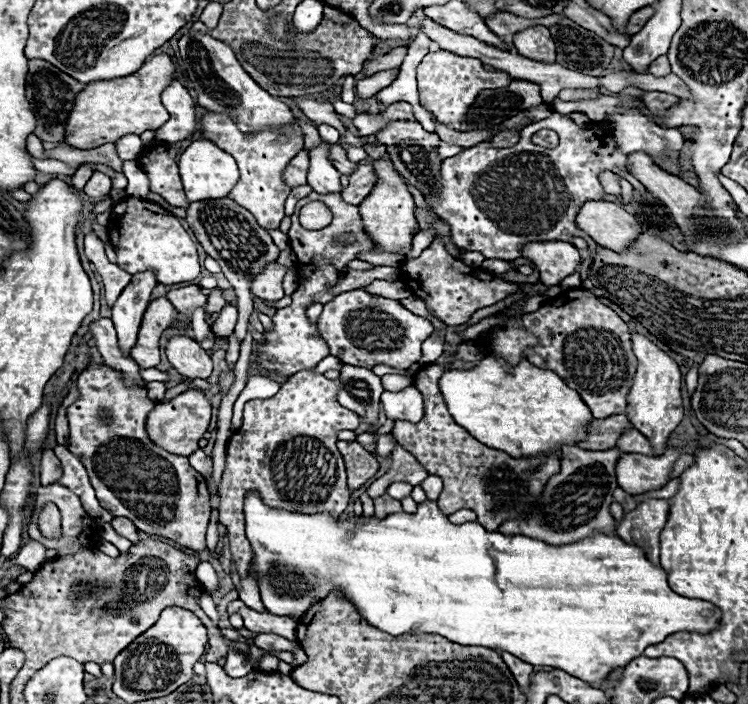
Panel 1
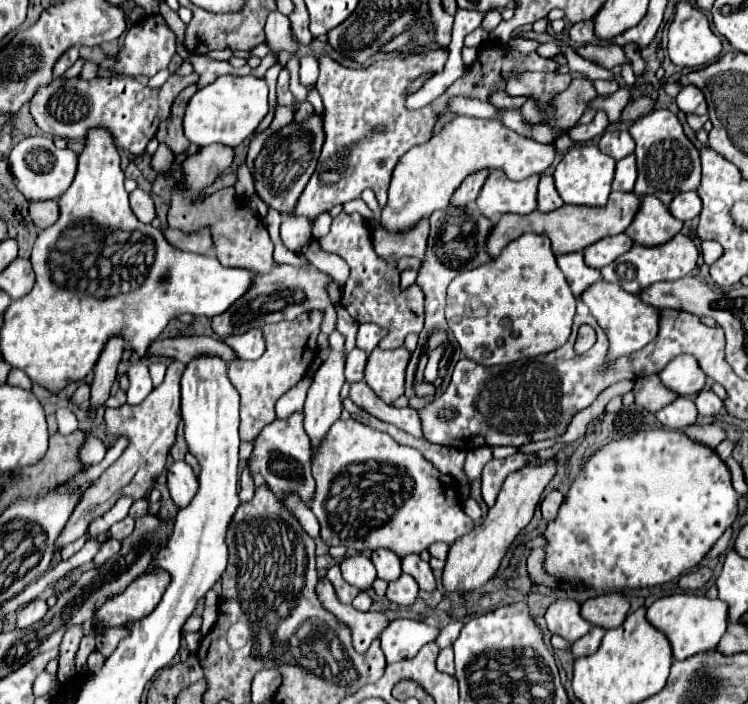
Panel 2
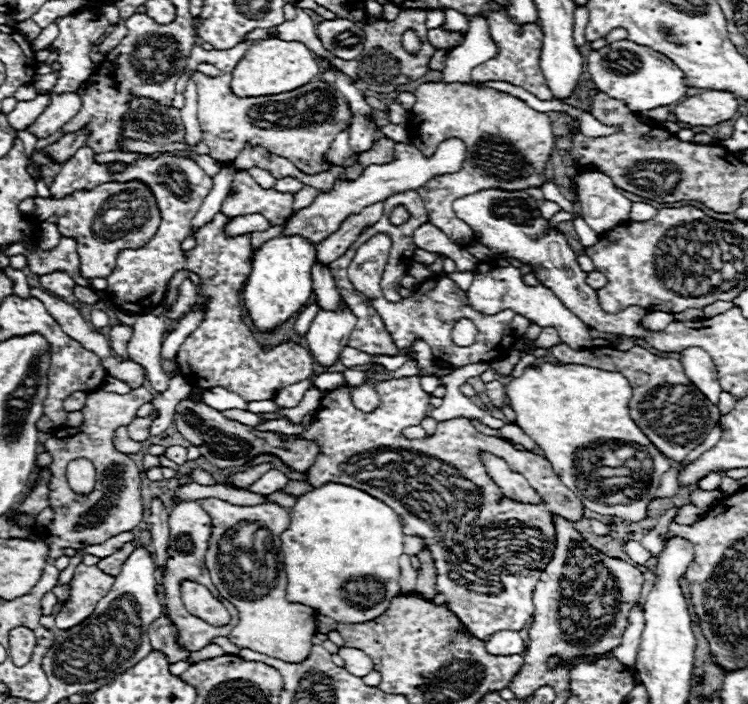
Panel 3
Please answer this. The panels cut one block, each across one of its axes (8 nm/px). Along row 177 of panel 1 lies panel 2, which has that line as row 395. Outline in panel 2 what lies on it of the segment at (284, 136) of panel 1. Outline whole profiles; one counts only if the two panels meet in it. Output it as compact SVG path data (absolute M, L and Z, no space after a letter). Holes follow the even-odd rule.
M310 310L292 322L264 324L260 330L266 340L266 352L254 362L240 362L238 358L230 362L228 378L240 392L240 440L242 442L252 442L254 436L260 432L260 428L276 418L274 414L276 400L306 376L310 362L318 354L316 338L320 334L322 318L324 318L322 310Z

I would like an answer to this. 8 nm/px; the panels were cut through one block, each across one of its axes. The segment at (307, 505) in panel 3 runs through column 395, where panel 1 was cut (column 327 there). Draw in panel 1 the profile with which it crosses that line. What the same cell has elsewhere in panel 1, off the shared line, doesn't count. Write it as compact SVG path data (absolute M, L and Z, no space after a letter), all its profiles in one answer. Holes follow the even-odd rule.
M250 492L244 498L244 516L246 516L246 538L254 552L250 566L252 566L254 576L258 578L258 590L262 594L262 602L264 602L266 610L276 616L302 618L318 600L324 600L332 592L340 590L346 596L346 600L350 600L354 604L358 614L370 626L374 626L382 632L388 632L392 636L438 634L438 636L444 636L446 640L462 644L462 646L484 646L484 648L492 648L492 650L510 652L516 658L520 658L532 666L560 668L560 670L568 672L570 676L586 680L586 682L604 682L614 668L626 666L626 662L640 656L644 652L644 648L648 648L650 644L662 642L666 636L670 636L674 632L682 632L682 630L708 632L708 630L714 630L714 624L718 624L718 620L720 620L720 610L714 608L710 602L674 594L668 586L668 574L660 566L654 566L646 558L646 554L642 554L642 550L636 550L636 546L626 546L626 542L622 542L620 538L612 538L606 534L594 534L582 542L560 548L560 546L544 544L534 538L526 538L526 536L504 536L500 532L488 532L478 522L466 522L466 526L456 526L448 520L448 516L444 516L440 512L440 508L434 500L426 500L426 502L418 504L418 510L414 514L396 512L396 514L388 514L382 520L372 516L364 522L364 516L340 520L328 512L300 514L300 512L270 508L262 502L258 492Z

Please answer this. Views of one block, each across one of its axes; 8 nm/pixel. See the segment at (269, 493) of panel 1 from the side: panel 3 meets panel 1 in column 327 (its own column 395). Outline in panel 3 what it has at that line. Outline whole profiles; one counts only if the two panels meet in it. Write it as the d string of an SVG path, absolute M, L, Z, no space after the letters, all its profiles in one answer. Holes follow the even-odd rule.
M420 376L390 378L384 382L376 382L374 390L378 392L380 406L372 412L362 412L352 404L352 386L338 386L336 390L326 392L314 414L314 422L300 434L302 438L314 440L320 446L320 454L316 456L316 462L308 468L304 482L314 488L322 486L324 482L344 482L392 506L392 510L396 510L396 514L402 518L404 534L420 536L424 540L424 550L428 550L432 554L432 560L436 562L436 592L446 596L446 608L456 614L468 636L484 640L486 636L500 630L518 632L528 624L528 618L532 618L532 592L538 582L538 574L552 560L556 548L556 530L552 526L552 516L562 516L570 522L578 522L584 518L584 506L578 496L574 496L574 492L570 492L560 482L560 478L554 474L550 462L544 456L526 450L516 450L512 442L504 438L486 436L478 432L466 416L440 422L430 438L404 438L402 430L410 426L410 412L400 414L400 410L410 410L408 398L410 394L418 394L418 384ZM480 452L496 454L498 458L504 458L504 462L508 462L512 470L524 474L524 478L528 478L532 488L540 494L542 502L522 504L506 498L488 476L480 460ZM508 520L520 520L518 530ZM536 540L540 544L536 544ZM506 566L516 566L518 570L506 572ZM490 590L502 592L492 594Z

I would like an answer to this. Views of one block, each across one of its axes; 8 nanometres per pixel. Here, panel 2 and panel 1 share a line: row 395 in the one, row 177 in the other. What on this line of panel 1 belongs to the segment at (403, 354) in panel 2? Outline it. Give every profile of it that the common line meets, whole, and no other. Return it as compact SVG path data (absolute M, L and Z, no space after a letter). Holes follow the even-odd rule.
M388 152L380 160L374 160L372 168L374 168L374 174L378 180L376 180L372 192L360 202L360 214L364 220L364 228L370 234L370 238L376 242L378 252L402 252L402 254L406 254L410 250L412 234L416 228L414 198L412 198L404 178L394 170L394 164L392 164Z

